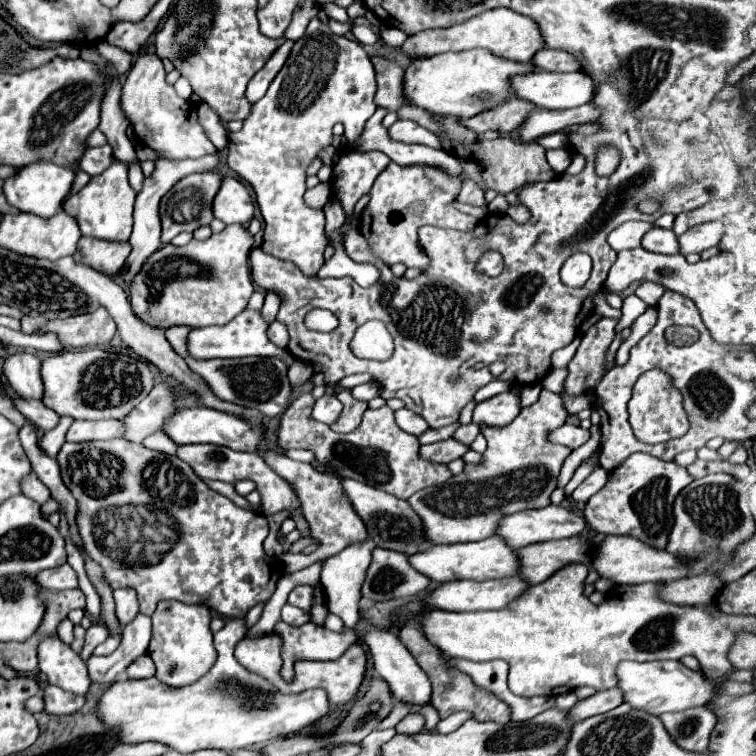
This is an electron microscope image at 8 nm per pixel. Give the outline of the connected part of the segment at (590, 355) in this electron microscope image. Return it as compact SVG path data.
M601 318L599 322L595 322L581 338L581 344L577 348L577 354L573 356L573 360L569 362L569 376L565 380L565 390L567 394L585 394L591 390L591 386L595 386L601 378L603 378L603 362L605 362L605 354L609 344L615 338L615 326L617 320L615 318Z

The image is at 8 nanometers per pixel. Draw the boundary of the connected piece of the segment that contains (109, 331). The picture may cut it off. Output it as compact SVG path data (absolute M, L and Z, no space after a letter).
M101 308L93 314L83 314L83 316L63 318L63 320L49 320L35 334L47 334L47 332L57 334L59 342L65 348L105 346L115 336L115 322Z

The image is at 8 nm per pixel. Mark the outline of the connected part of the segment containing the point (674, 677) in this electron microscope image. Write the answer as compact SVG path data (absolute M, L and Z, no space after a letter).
M661 660L661 662L619 662L617 666L617 688L623 692L623 700L633 708L645 710L653 716L663 712L677 712L693 706L707 704L717 688L701 672L685 668L679 660Z

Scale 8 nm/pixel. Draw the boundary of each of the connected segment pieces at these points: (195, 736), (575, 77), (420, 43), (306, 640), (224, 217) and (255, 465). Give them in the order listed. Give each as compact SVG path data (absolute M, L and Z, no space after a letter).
M227 620L215 634L217 660L211 670L195 684L173 688L155 676L143 680L117 680L97 700L97 720L121 744L159 742L177 752L197 750L237 750L255 748L279 736L289 736L311 726L329 712L325 690L307 690L301 694L281 694L269 680L249 672L235 658L235 644L245 636L241 620Z
M525 72L511 78L513 94L537 108L561 110L591 102L593 80L583 72Z
M493 8L475 18L469 18L467 22L449 28L421 30L409 36L401 46L405 56L435 56L451 50L459 52L459 50L473 50L473 48L485 48L491 54L511 62L529 62L533 54L543 46L541 46L541 34L537 32L537 24L533 24L533 20L529 20L527 16L513 12L511 8Z
M277 622L273 628L273 634L277 634L281 638L281 658L283 658L281 676L286 682L291 682L294 677L295 662L299 662L299 660L337 660L349 646L355 644L353 630L345 628L345 632L337 634L337 632L329 632L327 628L315 626L311 622L299 626L299 628L289 626L285 622Z
M225 176L213 198L213 216L225 224L247 224L253 218L249 190L239 180Z
M189 444L189 446L179 446L177 456L185 460L199 478L203 480L223 480L223 482L239 482L239 480L253 480L257 484L257 492L261 494L261 508L263 514L275 514L275 512L289 512L289 518L295 518L299 512L299 500L293 492L293 488L277 476L257 454L249 452L235 452L225 446L215 446L215 444Z

